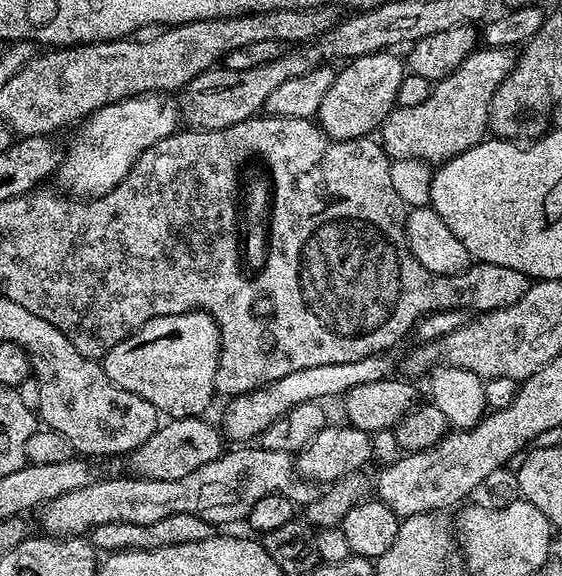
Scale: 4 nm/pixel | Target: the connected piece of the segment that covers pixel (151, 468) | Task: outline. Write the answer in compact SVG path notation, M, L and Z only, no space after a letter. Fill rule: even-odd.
M199 416L171 418L155 431L154 435L136 448L129 456L129 468L134 475L154 480L176 480L193 474L201 466L216 460L225 451L225 440L213 423L206 424Z

